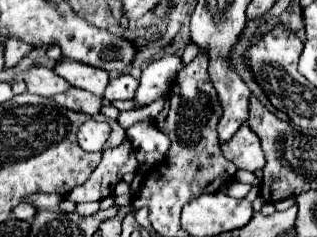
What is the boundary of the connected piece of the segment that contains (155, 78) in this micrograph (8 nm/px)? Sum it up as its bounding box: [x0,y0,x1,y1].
[133,55,183,107]

